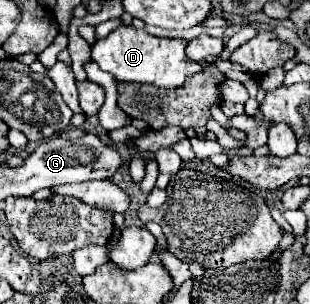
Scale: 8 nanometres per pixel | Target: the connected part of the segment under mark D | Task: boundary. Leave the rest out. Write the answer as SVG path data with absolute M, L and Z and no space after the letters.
M121 26L113 30L107 38L95 40L91 46L91 58L99 64L101 70L113 74L123 82L147 82L157 88L177 88L191 74L203 72L204 67L187 58L185 54L187 40L183 38L157 38L145 30L135 30L133 26Z

